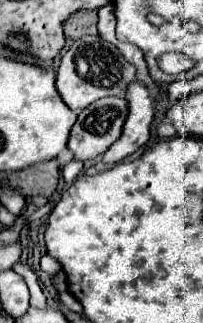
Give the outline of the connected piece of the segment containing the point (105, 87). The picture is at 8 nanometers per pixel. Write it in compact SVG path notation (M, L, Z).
M81 36L61 58L61 66L57 74L57 90L63 102L73 112L81 112L99 98L125 96L129 84L135 80L137 80L137 68L121 56L115 44L109 44L97 36Z

